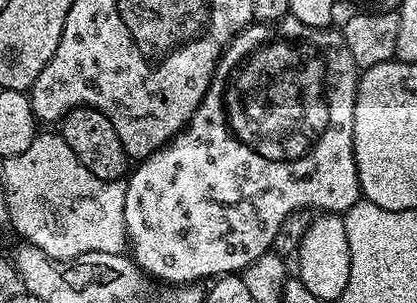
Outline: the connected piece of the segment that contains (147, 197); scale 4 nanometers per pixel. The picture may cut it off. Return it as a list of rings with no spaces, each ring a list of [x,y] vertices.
[[[285,16],[278,22],[253,24],[241,30],[225,48],[220,62],[216,65],[216,71],[212,73],[210,88],[202,104],[198,104],[188,125],[171,142],[166,142],[163,150],[154,151],[149,158],[143,159],[137,165],[140,166],[137,170],[135,167],[127,175],[124,187],[124,219],[133,262],[137,263],[149,279],[157,278],[162,282],[160,284],[167,284],[169,287],[203,283],[204,278],[215,280],[225,274],[240,274],[248,266],[255,264],[260,256],[273,249],[272,241],[279,236],[284,221],[291,214],[296,214],[299,210],[316,210],[312,212],[327,212],[329,215],[340,216],[361,201],[362,191],[354,160],[354,104],[357,81],[358,67],[354,64],[354,56],[350,56],[350,48],[346,48],[346,40],[339,29],[310,28],[310,24],[302,24],[302,20]]]

